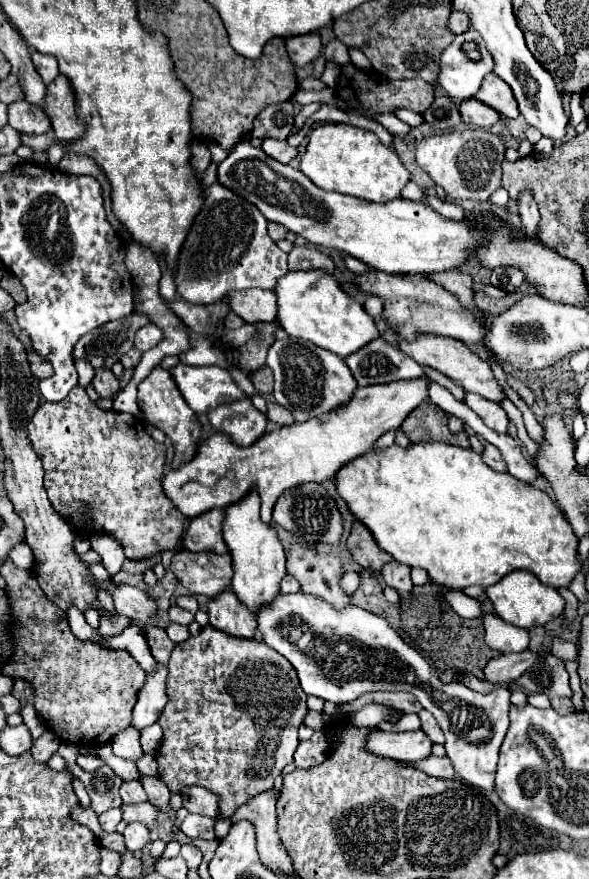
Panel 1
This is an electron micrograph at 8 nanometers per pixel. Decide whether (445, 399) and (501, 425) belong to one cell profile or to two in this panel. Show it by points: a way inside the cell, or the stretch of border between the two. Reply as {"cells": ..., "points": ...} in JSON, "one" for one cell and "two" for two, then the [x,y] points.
{"cells":"two","points":[[464,402],[489,428]]}

